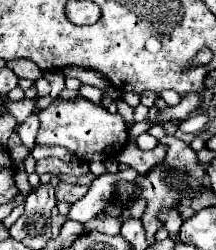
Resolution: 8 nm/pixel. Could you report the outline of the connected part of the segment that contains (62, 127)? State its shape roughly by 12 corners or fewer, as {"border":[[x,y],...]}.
{"border":[[84,98],[38,112],[36,144],[84,162],[128,142],[122,116]]}

